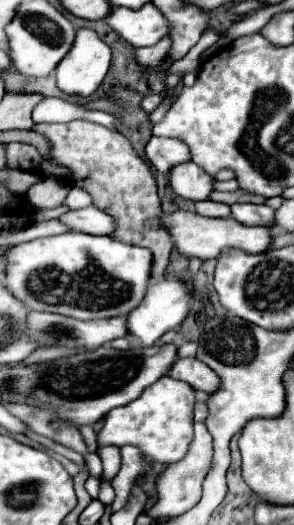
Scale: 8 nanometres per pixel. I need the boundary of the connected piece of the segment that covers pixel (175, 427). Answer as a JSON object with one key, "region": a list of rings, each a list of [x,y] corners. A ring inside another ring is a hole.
{"region":[[[169,376],[159,378],[159,382],[147,386],[143,394],[123,408],[113,408],[107,412],[101,432],[97,434],[99,446],[135,446],[143,454],[147,464],[171,464],[179,462],[193,440],[193,404],[195,392],[185,382],[173,380]]]}

